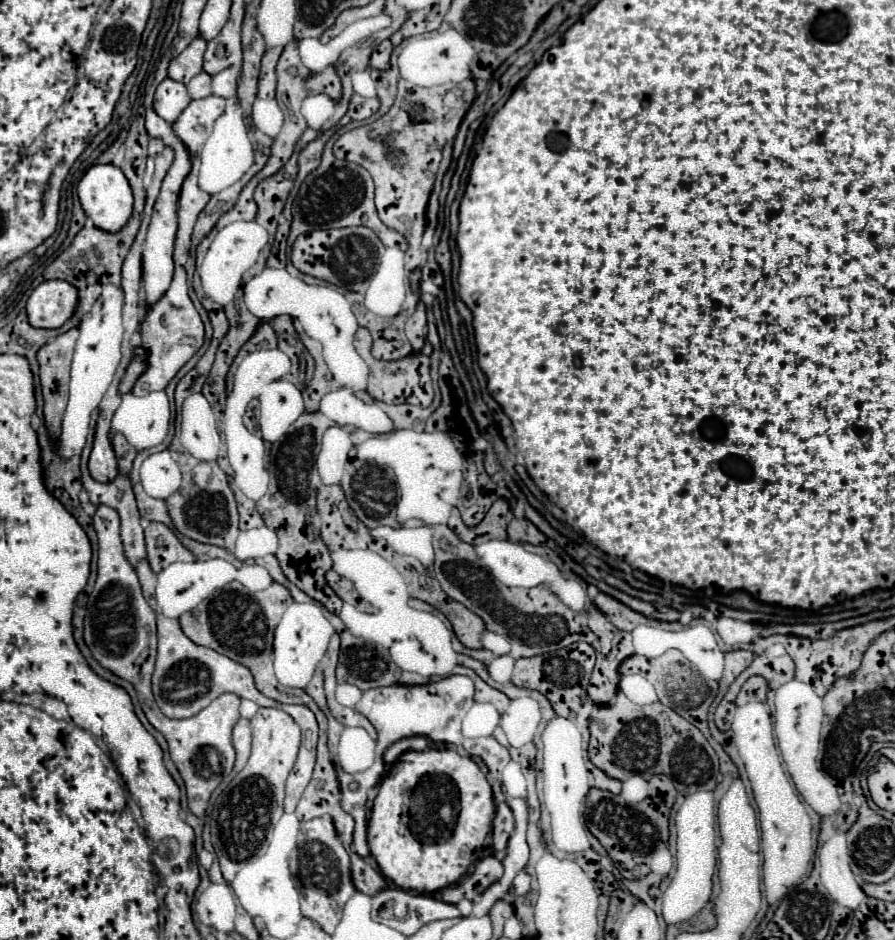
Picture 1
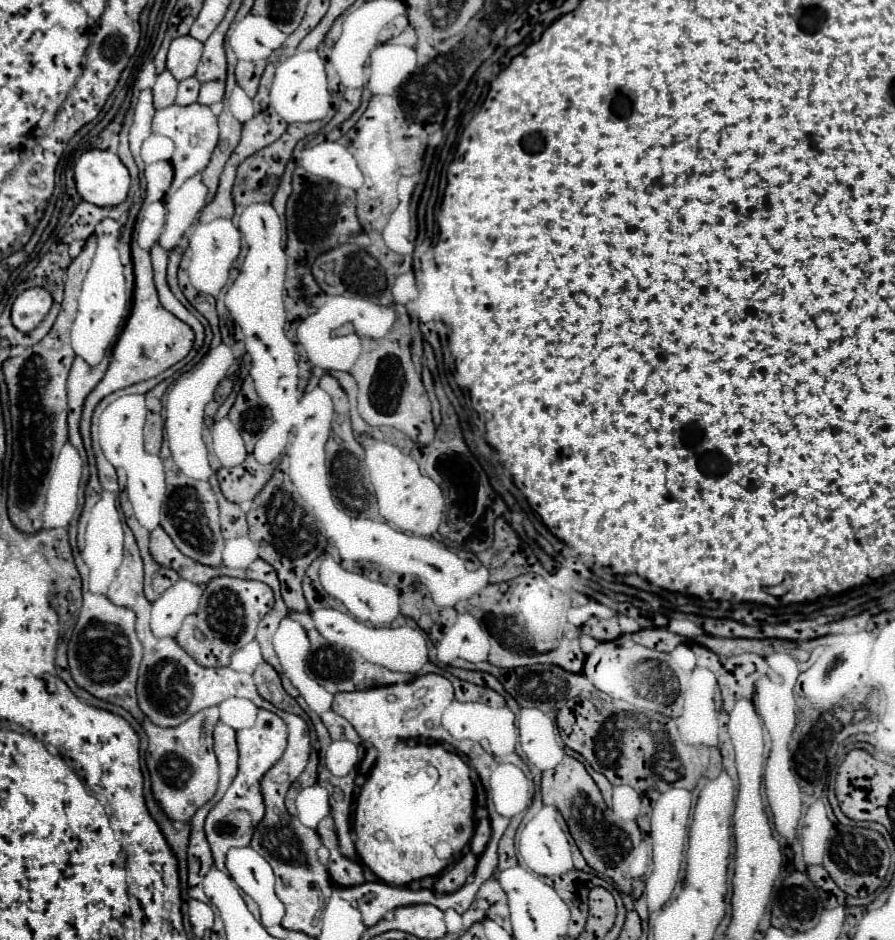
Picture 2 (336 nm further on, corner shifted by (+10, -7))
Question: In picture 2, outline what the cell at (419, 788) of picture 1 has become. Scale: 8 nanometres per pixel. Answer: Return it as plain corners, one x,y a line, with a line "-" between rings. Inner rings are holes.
416,744
416,746
402,746
398,750
394,750
390,756
386,758
380,758
376,760
376,766
372,768
368,780
364,782
360,794
358,794
358,800
356,800
356,816
354,816
354,844
356,844
356,850
362,858
362,862
384,882
388,884
394,884
394,886
408,886
412,880
420,880
420,878
426,878
426,876
436,876
440,874
446,866
448,866
448,860
440,860
436,858
436,852
434,852
434,846
438,842
448,842
452,846
454,852
460,852
472,838
474,834
474,786
472,786
472,780
470,780
470,768
468,764
454,752
448,752
442,744

